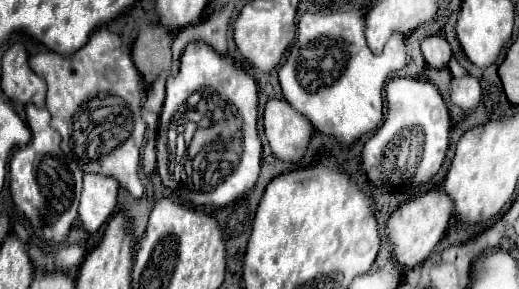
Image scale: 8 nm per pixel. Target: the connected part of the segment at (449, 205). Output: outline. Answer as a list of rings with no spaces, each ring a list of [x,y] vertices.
[[[437,188],[427,190],[425,194],[415,196],[407,200],[403,206],[399,206],[387,222],[389,242],[391,242],[393,258],[397,260],[397,264],[405,268],[413,268],[421,264],[433,252],[435,244],[445,234],[451,212],[453,212],[453,200],[445,194],[445,190],[437,190]]]

